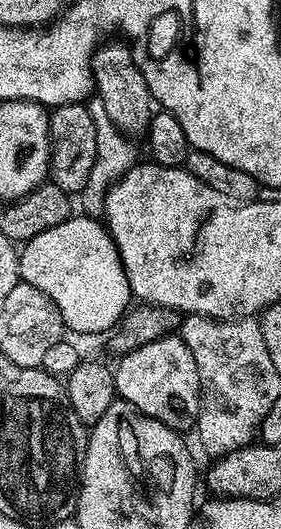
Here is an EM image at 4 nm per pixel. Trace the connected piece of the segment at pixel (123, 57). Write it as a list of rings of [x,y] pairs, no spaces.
[[[109,42],[99,45],[90,58],[90,71],[96,83],[96,96],[104,104],[104,112],[108,112],[108,120],[116,124],[119,132],[127,136],[145,135],[147,128],[150,127],[152,113],[150,89],[144,80],[142,70],[138,67],[136,54],[129,50],[131,47]]]

